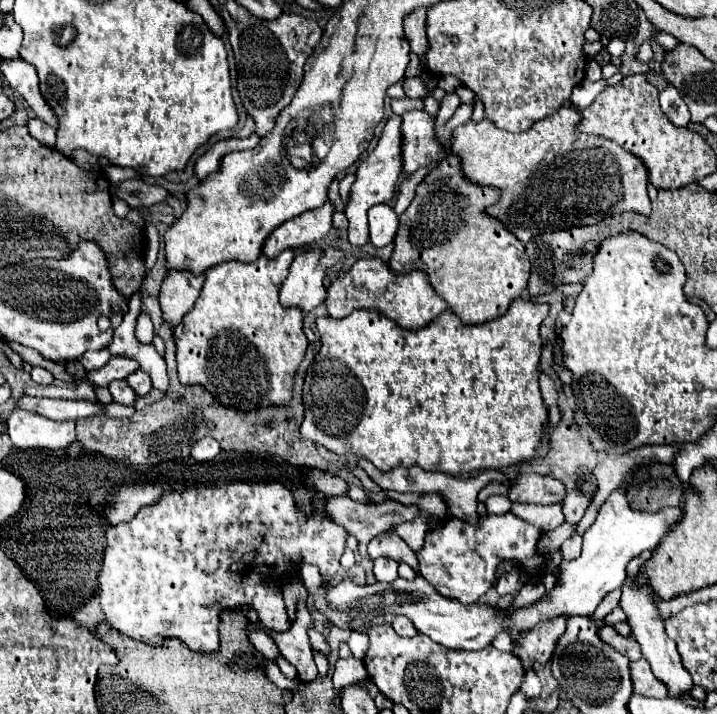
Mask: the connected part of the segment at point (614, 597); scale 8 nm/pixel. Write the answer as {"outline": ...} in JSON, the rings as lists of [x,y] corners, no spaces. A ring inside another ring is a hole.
{"outline":[[[621,588],[609,592],[608,595],[604,596],[604,600],[600,602],[600,606],[596,608],[596,612],[592,614],[592,618],[604,618],[606,614],[610,614],[610,612],[619,605],[620,598]]]}

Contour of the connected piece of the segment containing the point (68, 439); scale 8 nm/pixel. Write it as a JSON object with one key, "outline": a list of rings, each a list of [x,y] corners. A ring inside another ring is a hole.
{"outline":[[[16,410],[6,420],[8,436],[16,448],[64,450],[76,442],[74,422],[54,422],[28,410]]]}

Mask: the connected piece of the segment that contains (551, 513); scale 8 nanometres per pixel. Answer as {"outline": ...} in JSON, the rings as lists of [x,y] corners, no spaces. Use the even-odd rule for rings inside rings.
{"outline":[[[512,504],[511,512],[538,526],[542,532],[548,532],[564,524],[562,504],[550,504],[545,506]]]}

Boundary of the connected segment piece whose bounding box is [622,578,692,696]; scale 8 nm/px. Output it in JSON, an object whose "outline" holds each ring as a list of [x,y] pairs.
{"outline":[[[628,578],[622,584],[622,610],[626,612],[628,624],[632,628],[632,634],[638,640],[640,648],[642,648],[642,656],[652,666],[654,676],[660,678],[668,686],[670,696],[678,696],[682,692],[690,692],[692,690],[692,676],[682,666],[680,654],[676,650],[676,644],[664,632],[664,620],[660,618],[658,602],[656,602],[656,598],[652,598],[652,590],[636,590],[636,586],[632,586],[632,578]]]}

